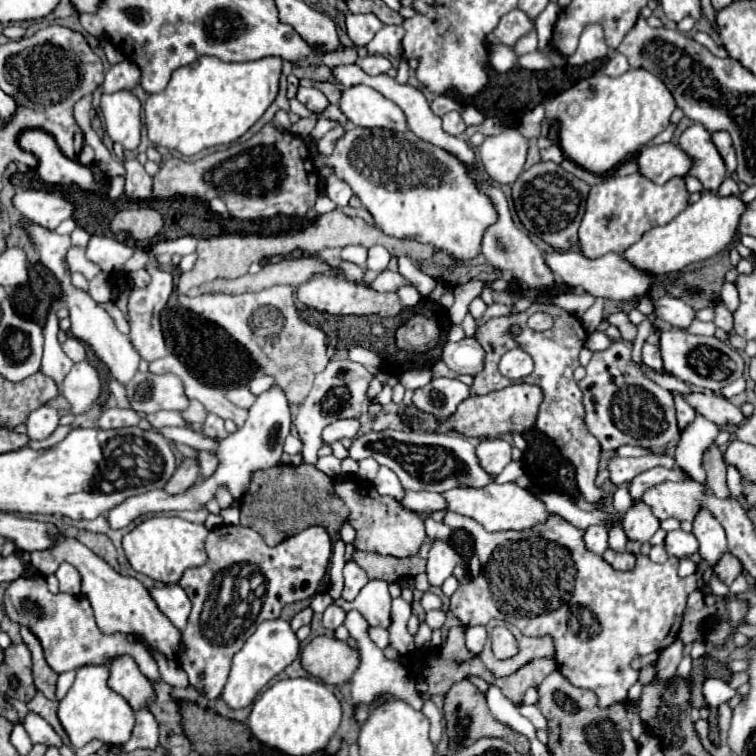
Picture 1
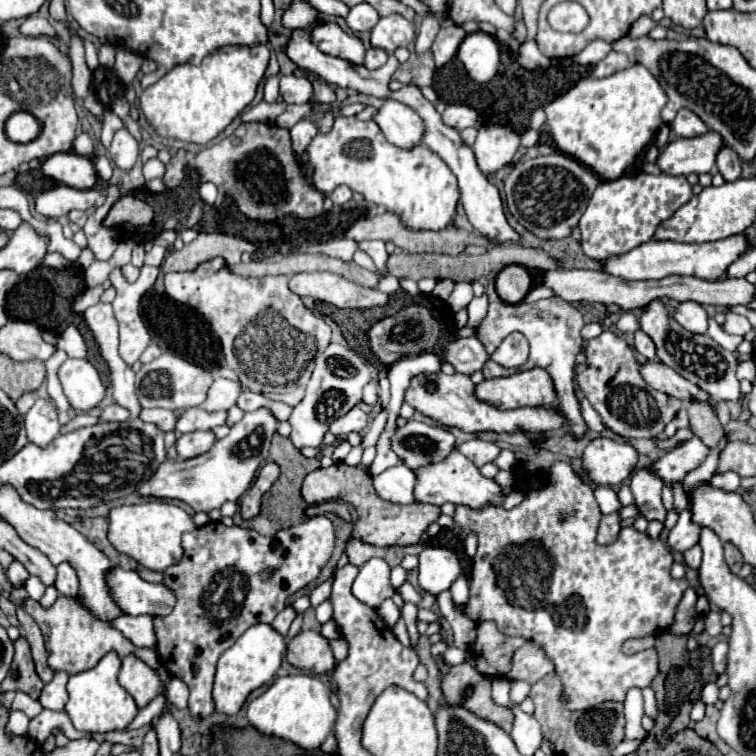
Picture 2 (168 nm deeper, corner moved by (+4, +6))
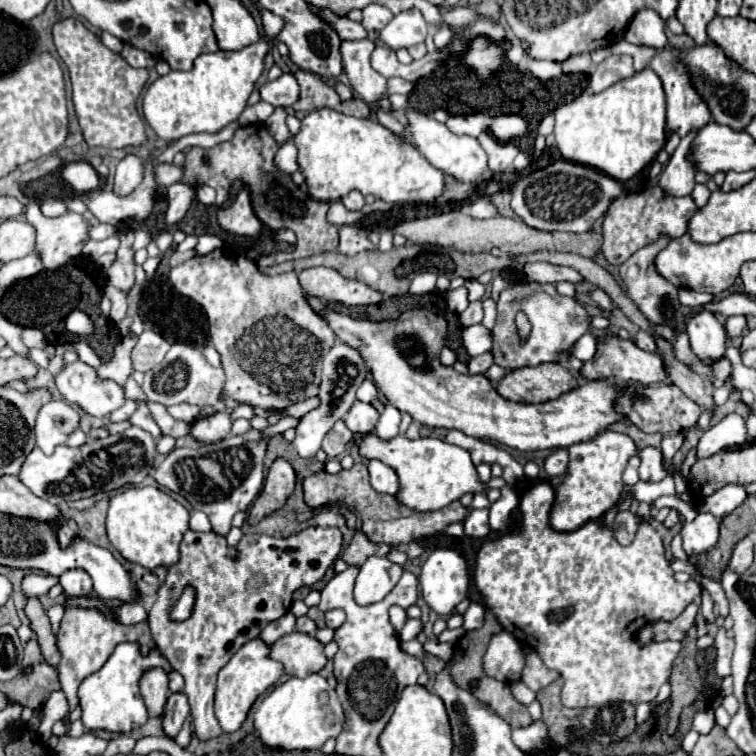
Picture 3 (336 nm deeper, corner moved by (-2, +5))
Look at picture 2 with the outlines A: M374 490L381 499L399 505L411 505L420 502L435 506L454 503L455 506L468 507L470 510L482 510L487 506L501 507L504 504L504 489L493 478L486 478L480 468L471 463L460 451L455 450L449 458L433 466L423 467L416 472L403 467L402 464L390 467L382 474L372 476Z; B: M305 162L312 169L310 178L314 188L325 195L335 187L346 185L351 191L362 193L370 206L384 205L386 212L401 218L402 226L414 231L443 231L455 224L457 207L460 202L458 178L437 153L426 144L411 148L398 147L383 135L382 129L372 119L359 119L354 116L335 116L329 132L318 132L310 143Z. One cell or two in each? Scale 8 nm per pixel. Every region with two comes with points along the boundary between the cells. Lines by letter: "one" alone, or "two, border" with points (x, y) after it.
A: two, border (415, 472), (413, 494), (416, 501)
B: one

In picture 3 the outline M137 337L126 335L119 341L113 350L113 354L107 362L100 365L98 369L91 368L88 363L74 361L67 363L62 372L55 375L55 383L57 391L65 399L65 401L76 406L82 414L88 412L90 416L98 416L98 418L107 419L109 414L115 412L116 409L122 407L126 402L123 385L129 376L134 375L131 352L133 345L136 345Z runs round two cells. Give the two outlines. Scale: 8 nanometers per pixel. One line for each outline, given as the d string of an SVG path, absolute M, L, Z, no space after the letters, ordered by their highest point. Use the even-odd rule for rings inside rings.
M129 335L123 337L113 350L110 359L95 369L97 377L124 385L128 377L135 374L132 367L131 352L136 342L137 337Z
M80 359L67 363L64 370L55 375L55 383L63 399L84 415L88 412L90 416L107 419L127 399L123 385L98 378L95 368Z

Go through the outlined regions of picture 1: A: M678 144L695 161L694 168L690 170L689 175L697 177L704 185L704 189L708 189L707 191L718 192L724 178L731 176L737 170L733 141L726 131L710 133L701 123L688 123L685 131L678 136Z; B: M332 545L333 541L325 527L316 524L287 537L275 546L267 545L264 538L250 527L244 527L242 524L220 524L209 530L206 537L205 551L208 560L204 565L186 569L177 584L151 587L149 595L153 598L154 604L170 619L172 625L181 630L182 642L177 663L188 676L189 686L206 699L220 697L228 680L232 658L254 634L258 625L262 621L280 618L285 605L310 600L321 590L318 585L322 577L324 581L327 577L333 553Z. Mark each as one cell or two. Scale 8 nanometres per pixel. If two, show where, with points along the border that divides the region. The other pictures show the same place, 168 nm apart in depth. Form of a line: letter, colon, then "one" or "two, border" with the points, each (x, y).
A: two, border (711, 133), (713, 144), (721, 156), (727, 175)
B: two, border (177, 583), (190, 601), (189, 614), (182, 630)

